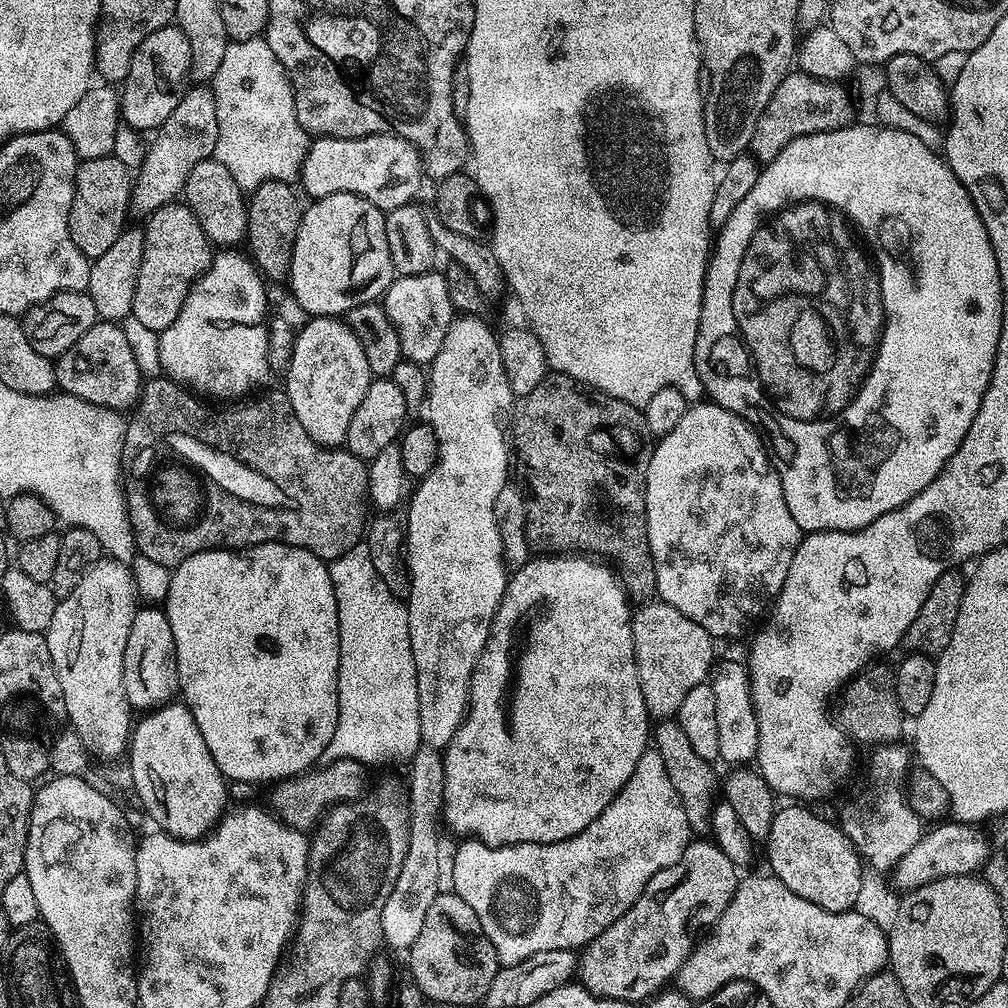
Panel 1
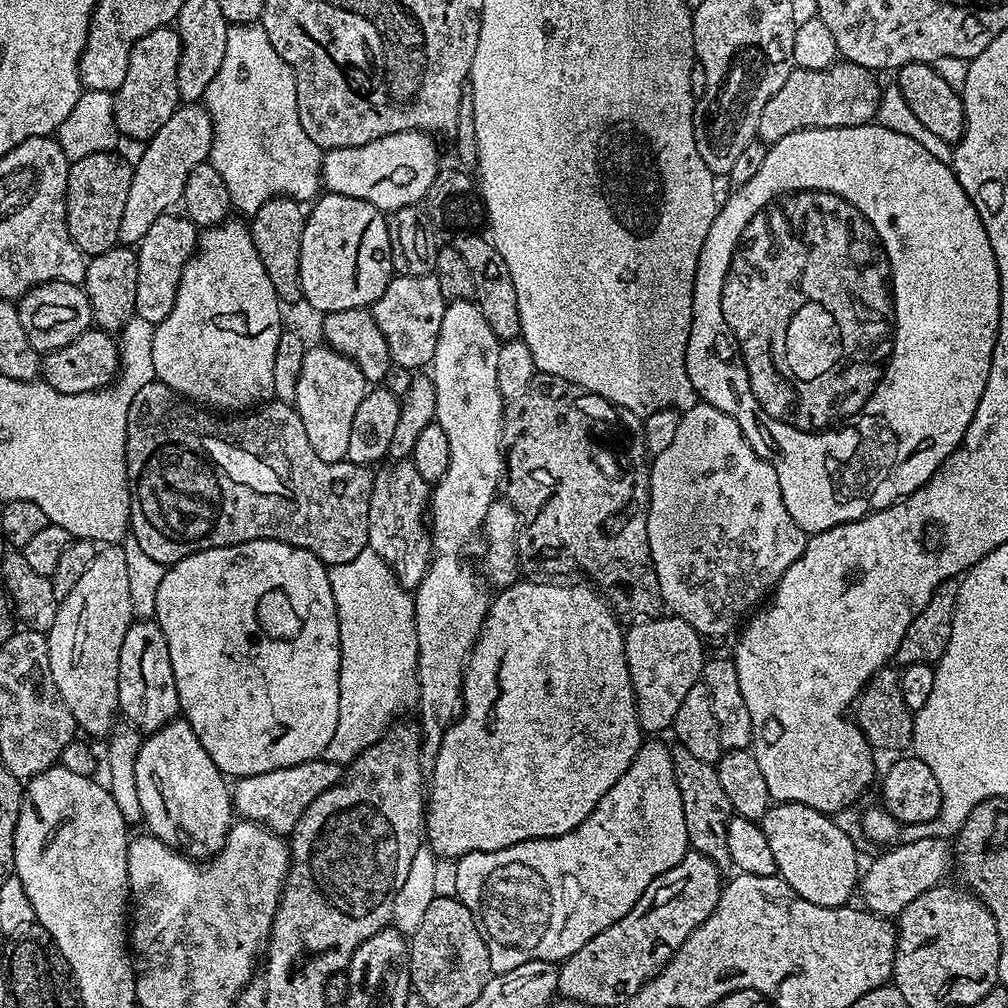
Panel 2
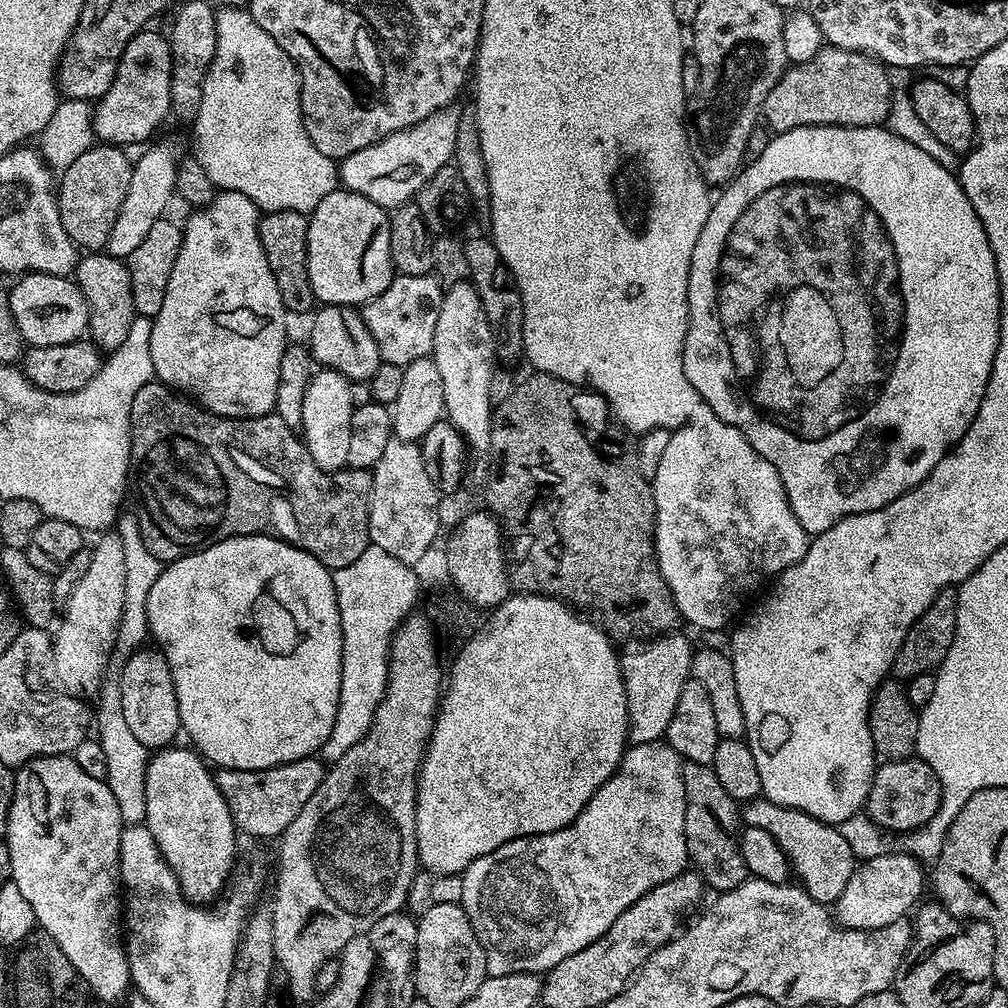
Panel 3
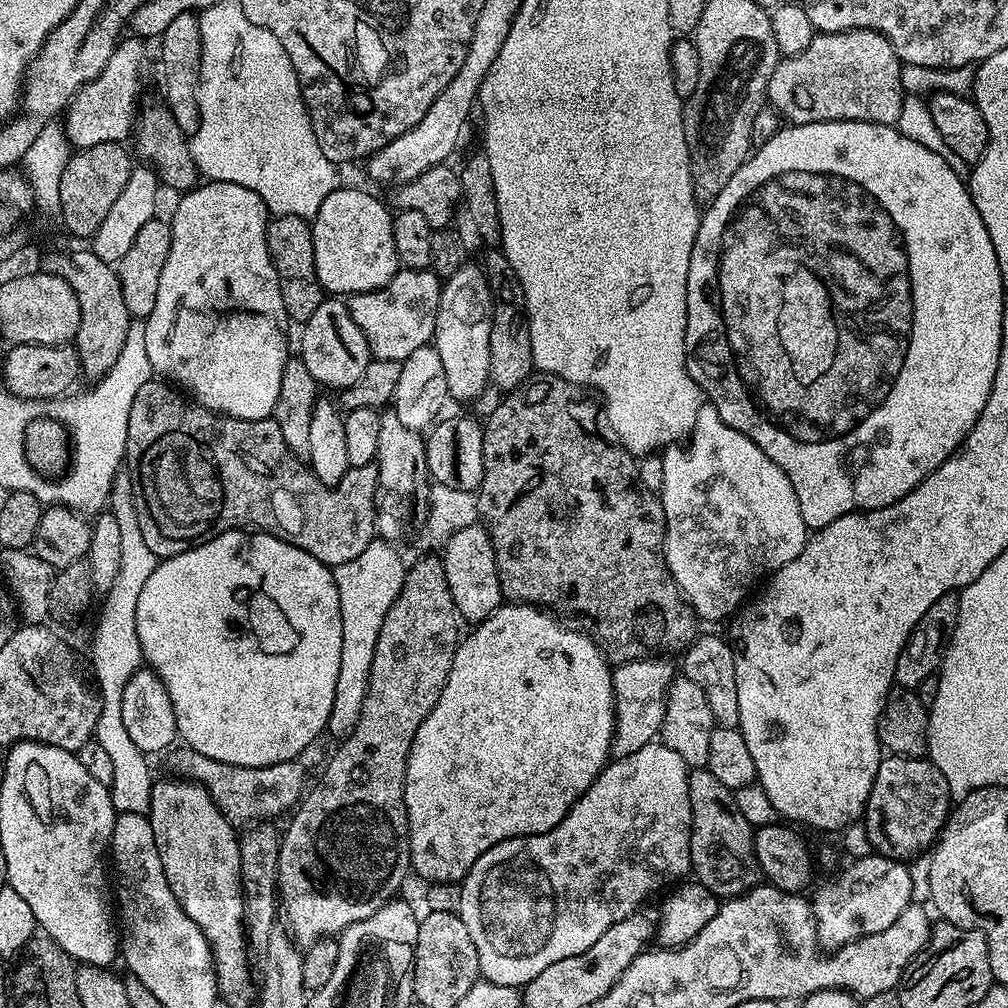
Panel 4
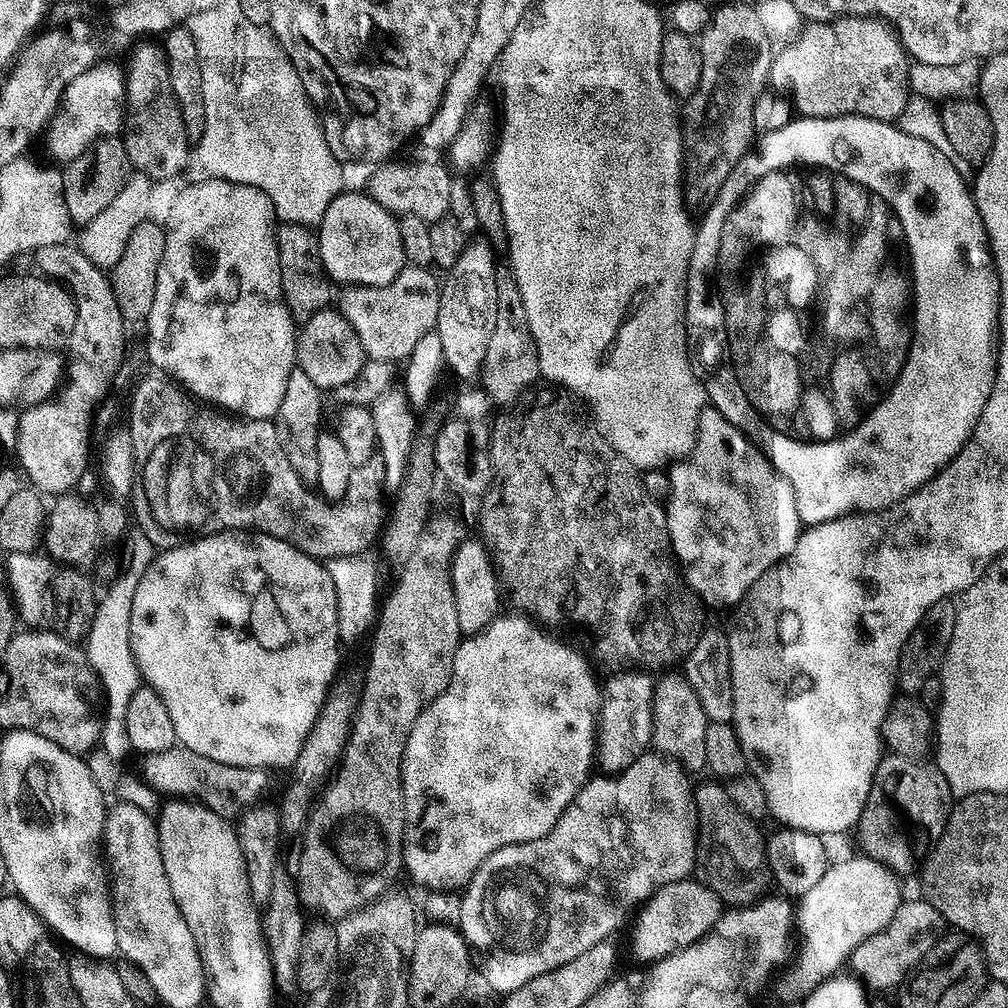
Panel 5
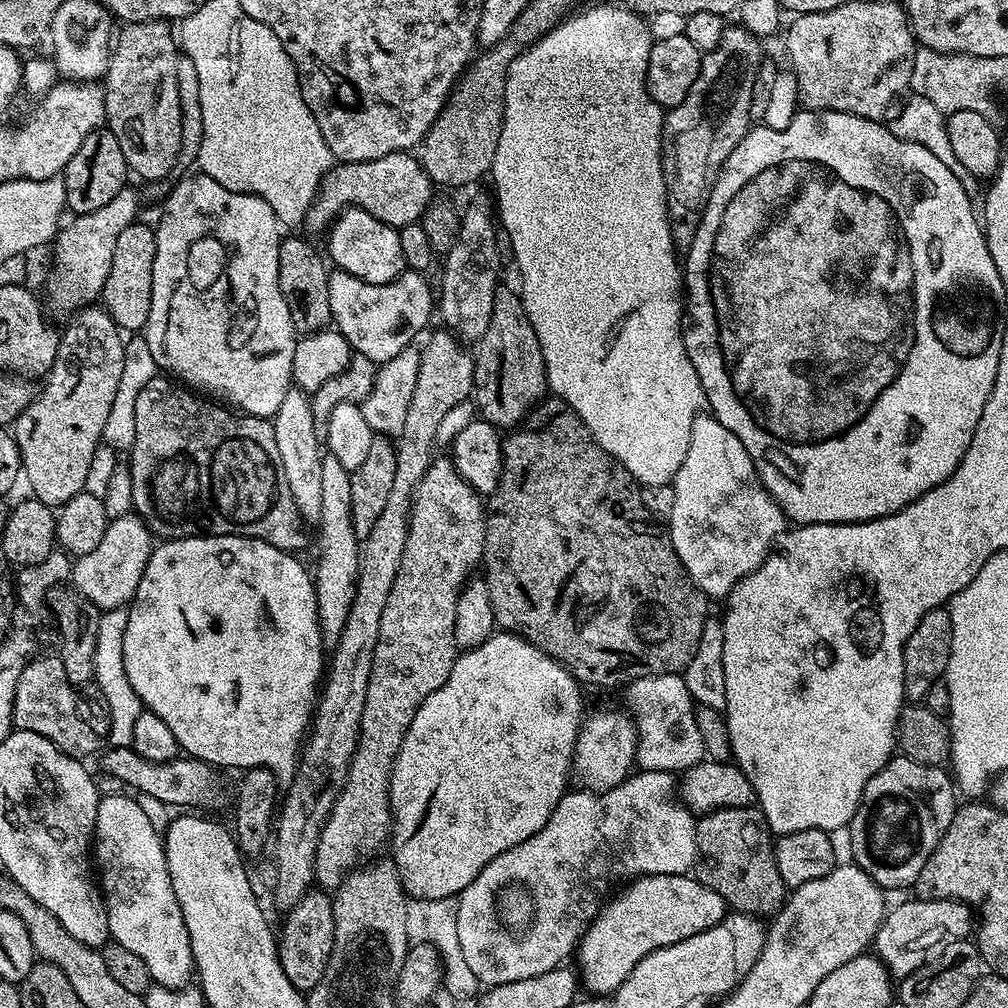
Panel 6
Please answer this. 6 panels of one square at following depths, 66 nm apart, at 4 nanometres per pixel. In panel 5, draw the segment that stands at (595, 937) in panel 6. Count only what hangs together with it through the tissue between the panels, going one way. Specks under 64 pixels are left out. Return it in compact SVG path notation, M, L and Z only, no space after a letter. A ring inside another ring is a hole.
M689 878L655 889L636 914L636 925L632 928L633 950L667 954L690 946L713 931L722 915L722 901L705 884Z

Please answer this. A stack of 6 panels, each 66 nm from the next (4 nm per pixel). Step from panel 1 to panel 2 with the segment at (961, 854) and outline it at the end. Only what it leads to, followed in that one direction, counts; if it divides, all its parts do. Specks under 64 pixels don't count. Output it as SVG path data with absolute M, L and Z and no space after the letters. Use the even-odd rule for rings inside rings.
M943 839L923 840L909 844L897 843L893 852L880 856L872 865L867 865L858 884L859 895L864 895L863 907L867 911L885 918L899 917L901 910L918 894L937 887L950 868L950 848Z

